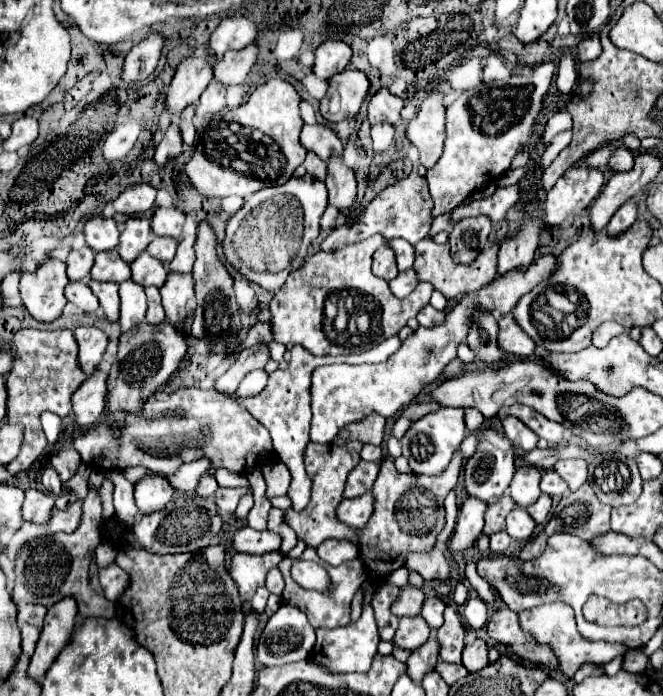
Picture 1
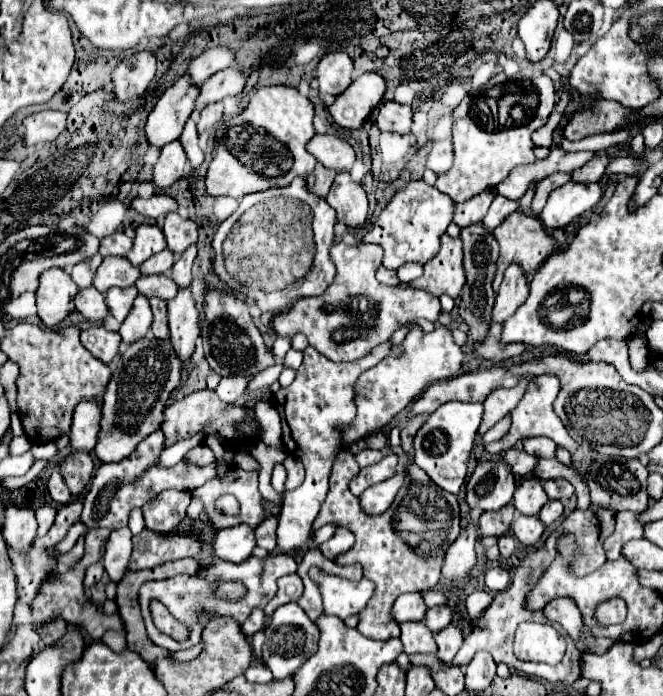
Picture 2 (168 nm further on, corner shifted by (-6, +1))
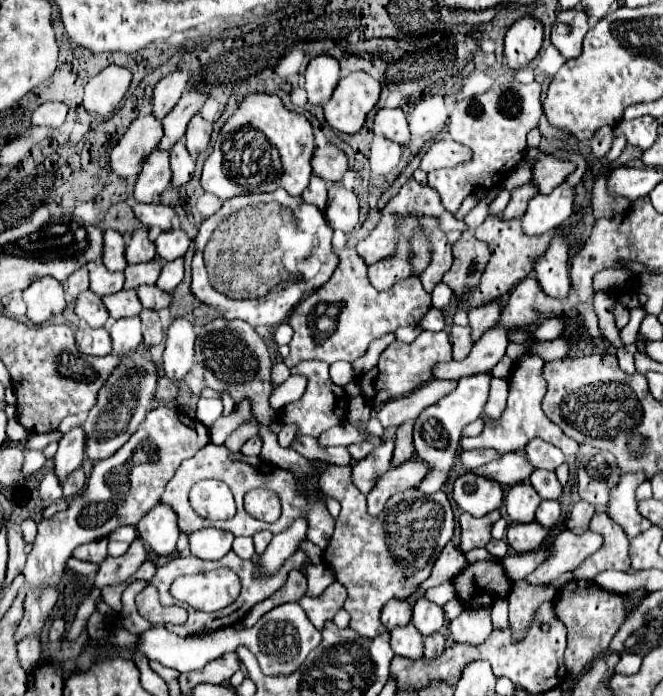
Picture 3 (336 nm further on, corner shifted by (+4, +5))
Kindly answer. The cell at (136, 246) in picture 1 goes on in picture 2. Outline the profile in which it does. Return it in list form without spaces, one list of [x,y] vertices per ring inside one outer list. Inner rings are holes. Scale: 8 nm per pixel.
[[[140,224],[136,228],[136,238],[134,238],[134,246],[128,252],[128,260],[134,266],[140,266],[144,260],[148,260],[152,254],[160,252],[166,248],[166,240],[162,230],[156,224]]]

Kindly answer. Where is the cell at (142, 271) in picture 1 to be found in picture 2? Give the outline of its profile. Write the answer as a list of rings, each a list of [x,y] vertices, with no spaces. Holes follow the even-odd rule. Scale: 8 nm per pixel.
[[[140,276],[136,280],[136,288],[148,298],[158,296],[162,300],[170,300],[178,292],[178,286],[174,284],[174,280],[170,280],[170,276]]]

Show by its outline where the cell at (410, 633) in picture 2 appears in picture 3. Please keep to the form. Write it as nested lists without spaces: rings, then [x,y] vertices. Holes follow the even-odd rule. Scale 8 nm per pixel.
[[[414,624],[394,628],[390,634],[392,634],[390,646],[398,656],[404,656],[410,660],[422,658],[422,634],[416,632]]]

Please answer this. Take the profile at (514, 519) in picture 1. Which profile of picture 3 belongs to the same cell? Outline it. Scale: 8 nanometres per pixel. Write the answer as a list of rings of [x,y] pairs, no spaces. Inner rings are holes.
[[[510,524],[506,530],[508,544],[518,552],[532,552],[538,550],[540,544],[548,538],[548,530],[544,530],[540,524]]]

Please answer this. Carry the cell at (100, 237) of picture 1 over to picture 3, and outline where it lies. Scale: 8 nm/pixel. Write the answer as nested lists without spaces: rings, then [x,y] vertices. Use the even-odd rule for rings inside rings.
[[[116,230],[104,232],[104,266],[110,272],[124,272],[126,260],[124,260],[124,238]]]

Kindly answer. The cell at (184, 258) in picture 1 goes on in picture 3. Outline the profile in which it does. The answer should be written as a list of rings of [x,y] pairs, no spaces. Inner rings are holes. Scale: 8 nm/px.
[[[178,258],[178,260],[166,262],[162,266],[162,272],[160,272],[156,286],[162,288],[164,292],[172,292],[182,282],[182,278],[184,278],[184,260]]]

